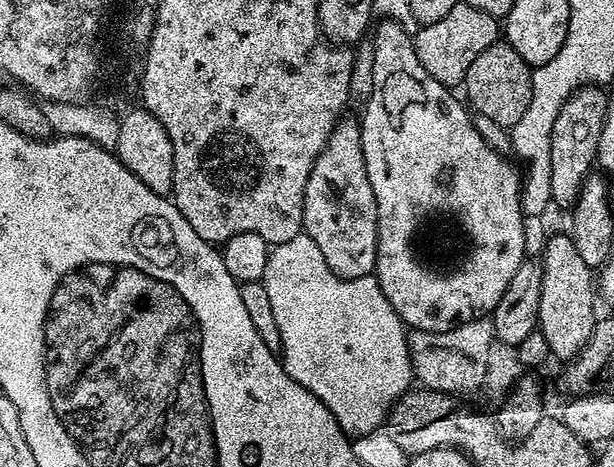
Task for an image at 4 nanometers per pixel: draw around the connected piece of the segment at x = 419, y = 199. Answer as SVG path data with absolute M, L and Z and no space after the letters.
M381 20L376 26L373 87L365 102L365 115L359 118L367 180L371 180L377 205L375 277L383 288L383 296L387 296L406 327L443 333L464 322L492 315L499 296L507 292L507 284L515 276L515 268L526 261L526 219L521 212L523 179L508 157L492 150L479 136L462 99L457 99L450 87L435 80L419 64L413 34L398 22Z

